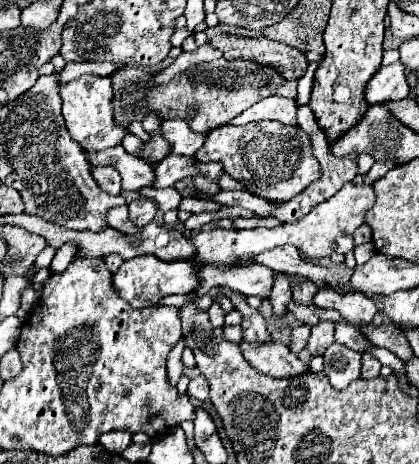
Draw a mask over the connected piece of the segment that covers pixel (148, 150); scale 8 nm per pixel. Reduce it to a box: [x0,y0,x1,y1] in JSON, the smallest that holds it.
[139,130,171,166]

